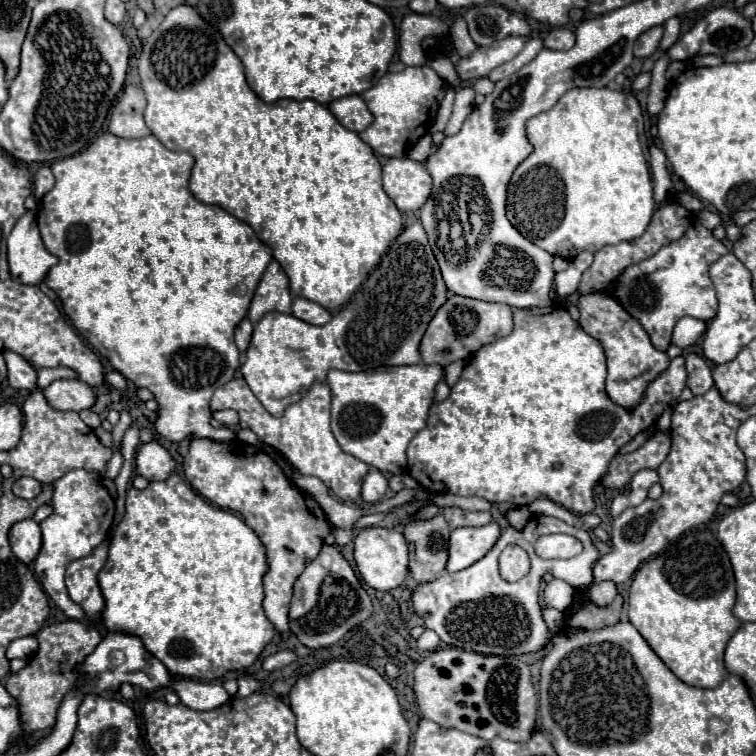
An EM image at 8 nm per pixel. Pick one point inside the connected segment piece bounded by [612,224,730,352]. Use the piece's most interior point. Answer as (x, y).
(674, 283)

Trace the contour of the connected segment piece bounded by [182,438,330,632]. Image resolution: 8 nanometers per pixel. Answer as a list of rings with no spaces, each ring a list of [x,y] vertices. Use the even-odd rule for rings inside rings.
[[[206,438],[192,440],[184,458],[184,474],[192,488],[212,504],[244,516],[244,522],[258,534],[266,548],[268,572],[264,574],[264,612],[278,632],[288,632],[288,600],[292,584],[324,544],[330,522],[320,504],[294,486],[284,470],[260,448],[240,442],[214,442]]]

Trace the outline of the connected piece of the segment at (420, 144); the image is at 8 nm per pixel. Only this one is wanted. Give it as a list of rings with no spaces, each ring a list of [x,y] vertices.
[[[424,134],[418,142],[416,142],[416,146],[410,150],[410,158],[412,160],[416,160],[416,162],[424,162],[428,156],[432,154],[432,136],[430,134]]]

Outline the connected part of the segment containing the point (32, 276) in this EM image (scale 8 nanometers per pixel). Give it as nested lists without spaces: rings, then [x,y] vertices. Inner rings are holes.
[[[26,210],[14,224],[8,240],[8,266],[10,276],[20,284],[40,284],[48,270],[58,262],[40,238],[36,214]]]

